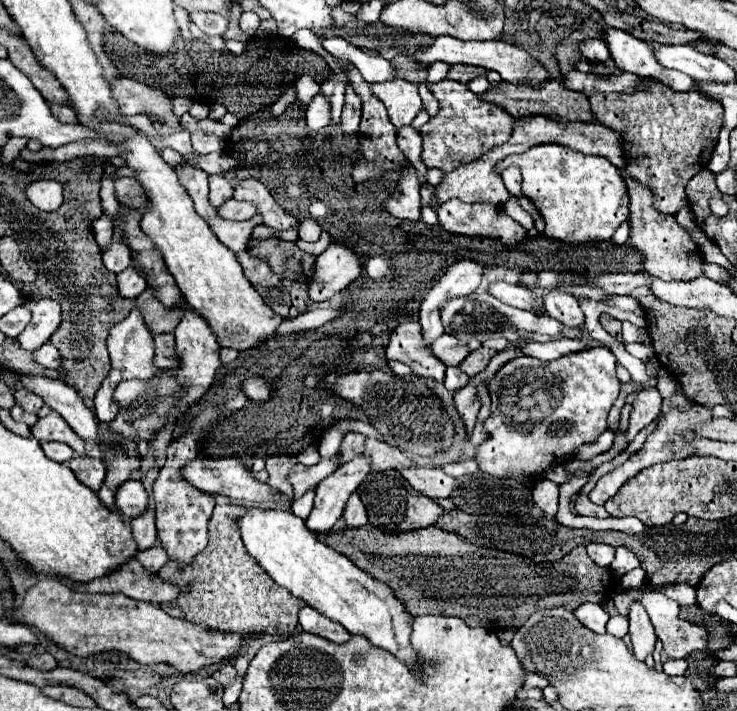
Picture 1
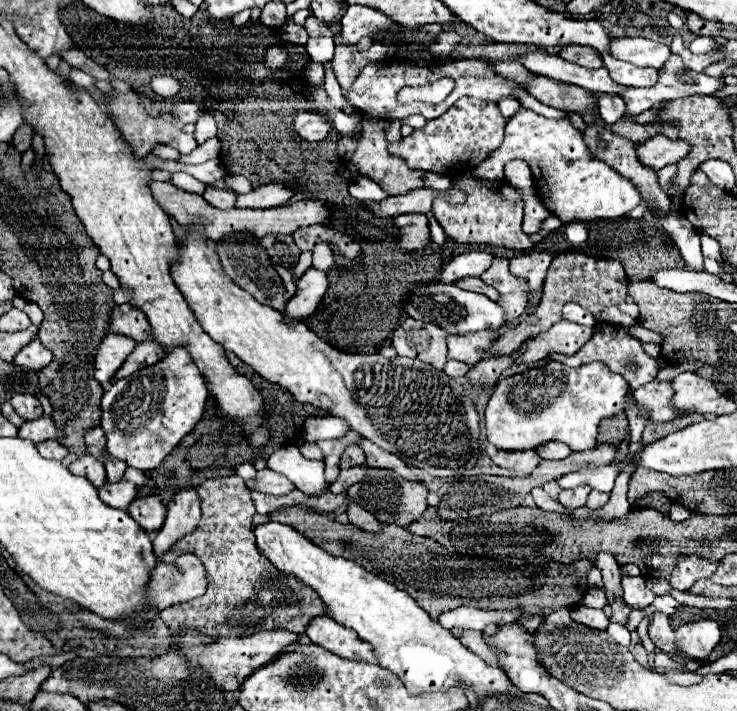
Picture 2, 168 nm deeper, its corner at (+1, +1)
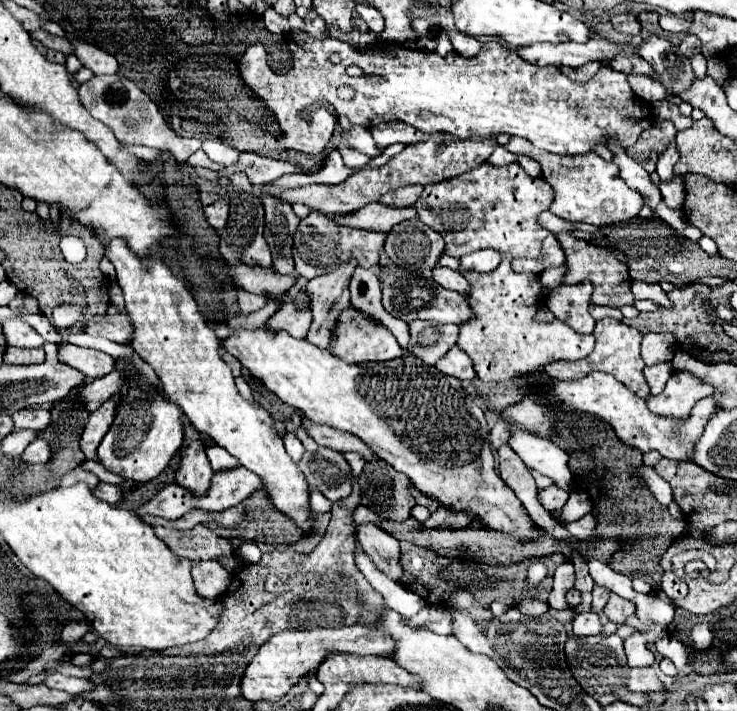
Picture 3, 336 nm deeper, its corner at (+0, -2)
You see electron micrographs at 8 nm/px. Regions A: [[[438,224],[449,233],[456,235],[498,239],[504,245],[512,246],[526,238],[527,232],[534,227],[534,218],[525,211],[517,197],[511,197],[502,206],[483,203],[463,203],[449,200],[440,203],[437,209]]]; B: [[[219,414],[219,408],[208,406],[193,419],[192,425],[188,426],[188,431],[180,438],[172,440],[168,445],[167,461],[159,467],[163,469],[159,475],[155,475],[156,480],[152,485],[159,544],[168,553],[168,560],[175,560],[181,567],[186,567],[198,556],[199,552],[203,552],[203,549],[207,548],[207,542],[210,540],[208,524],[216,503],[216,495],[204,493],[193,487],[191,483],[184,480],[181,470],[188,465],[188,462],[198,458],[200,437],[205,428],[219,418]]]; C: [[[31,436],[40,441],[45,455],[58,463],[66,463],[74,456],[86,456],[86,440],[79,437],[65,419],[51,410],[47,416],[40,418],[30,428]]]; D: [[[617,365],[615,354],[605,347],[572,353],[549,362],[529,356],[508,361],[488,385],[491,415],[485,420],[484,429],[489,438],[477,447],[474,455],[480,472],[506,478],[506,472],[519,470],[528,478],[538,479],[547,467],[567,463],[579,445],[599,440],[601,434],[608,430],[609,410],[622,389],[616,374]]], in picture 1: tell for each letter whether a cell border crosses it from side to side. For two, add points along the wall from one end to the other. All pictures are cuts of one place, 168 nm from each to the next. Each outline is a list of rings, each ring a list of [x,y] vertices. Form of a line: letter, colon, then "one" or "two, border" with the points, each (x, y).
A: two, border (502, 206), (514, 218), (527, 231)
B: one
C: two, border (40, 443), (52, 440), (64, 442), (76, 455)
D: one

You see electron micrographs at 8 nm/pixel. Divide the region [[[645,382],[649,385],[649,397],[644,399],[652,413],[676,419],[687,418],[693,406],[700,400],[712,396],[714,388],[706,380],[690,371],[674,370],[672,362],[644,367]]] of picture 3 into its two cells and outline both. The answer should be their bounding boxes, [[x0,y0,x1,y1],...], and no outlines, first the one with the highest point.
[[644,362,672,395],[646,371,714,419]]

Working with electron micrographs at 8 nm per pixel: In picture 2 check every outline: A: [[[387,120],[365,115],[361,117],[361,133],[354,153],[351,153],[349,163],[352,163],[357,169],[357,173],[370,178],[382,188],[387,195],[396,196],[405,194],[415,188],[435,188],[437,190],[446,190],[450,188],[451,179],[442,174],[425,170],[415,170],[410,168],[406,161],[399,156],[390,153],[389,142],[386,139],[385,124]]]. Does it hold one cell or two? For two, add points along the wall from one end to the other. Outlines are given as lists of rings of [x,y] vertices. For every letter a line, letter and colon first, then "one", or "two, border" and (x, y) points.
A: one

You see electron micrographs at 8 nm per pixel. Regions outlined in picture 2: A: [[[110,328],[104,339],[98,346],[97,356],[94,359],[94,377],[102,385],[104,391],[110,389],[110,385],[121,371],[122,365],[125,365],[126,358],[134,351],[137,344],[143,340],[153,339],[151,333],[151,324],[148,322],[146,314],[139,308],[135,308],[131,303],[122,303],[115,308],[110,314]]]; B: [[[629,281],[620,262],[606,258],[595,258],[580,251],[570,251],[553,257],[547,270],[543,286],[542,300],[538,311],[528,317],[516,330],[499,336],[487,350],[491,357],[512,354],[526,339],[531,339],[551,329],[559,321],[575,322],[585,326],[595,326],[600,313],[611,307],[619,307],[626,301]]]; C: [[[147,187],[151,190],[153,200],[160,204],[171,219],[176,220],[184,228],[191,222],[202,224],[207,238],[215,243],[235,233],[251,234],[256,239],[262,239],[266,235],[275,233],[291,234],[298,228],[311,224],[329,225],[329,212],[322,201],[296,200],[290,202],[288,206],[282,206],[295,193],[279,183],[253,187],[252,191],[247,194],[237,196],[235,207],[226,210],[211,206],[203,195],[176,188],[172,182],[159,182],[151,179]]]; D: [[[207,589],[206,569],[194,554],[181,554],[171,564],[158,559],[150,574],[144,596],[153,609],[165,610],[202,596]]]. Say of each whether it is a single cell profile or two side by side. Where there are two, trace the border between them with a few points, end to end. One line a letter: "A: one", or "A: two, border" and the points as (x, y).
A: two, border (108, 331), (129, 335), (139, 342)
B: two, border (596, 318), (581, 305), (568, 301), (561, 307), (563, 320)
C: two, border (281, 206), (267, 208), (235, 207)
D: one

